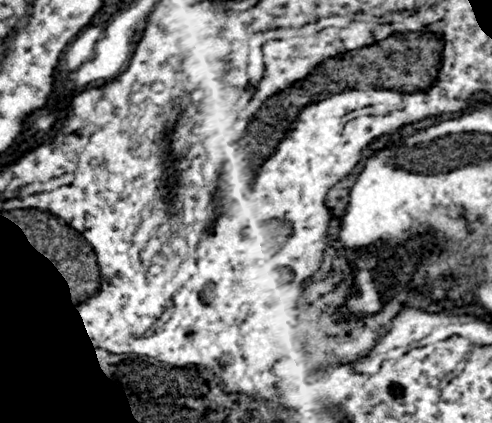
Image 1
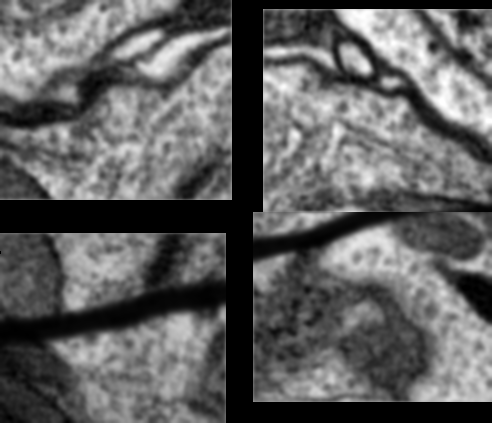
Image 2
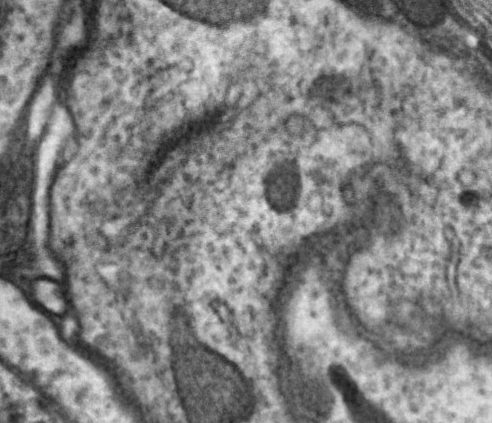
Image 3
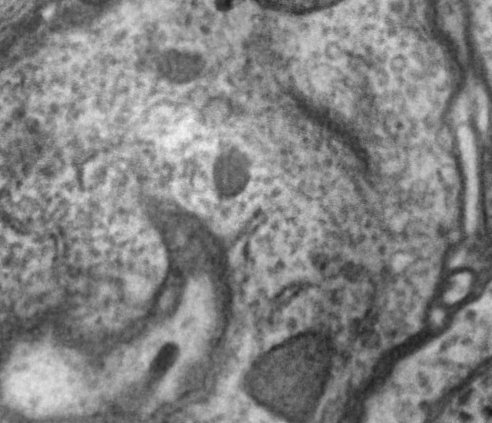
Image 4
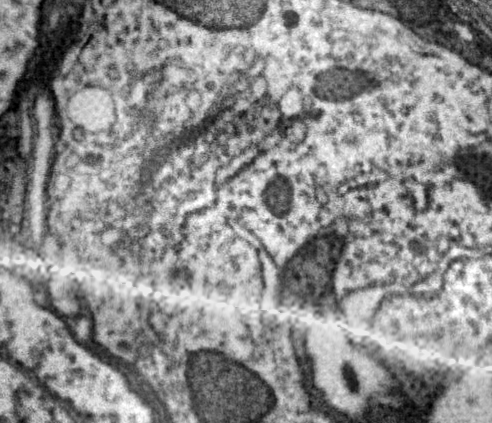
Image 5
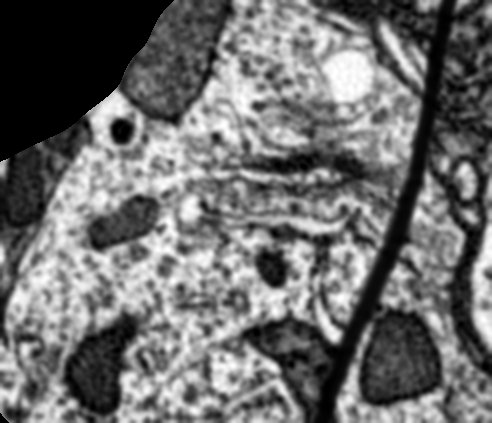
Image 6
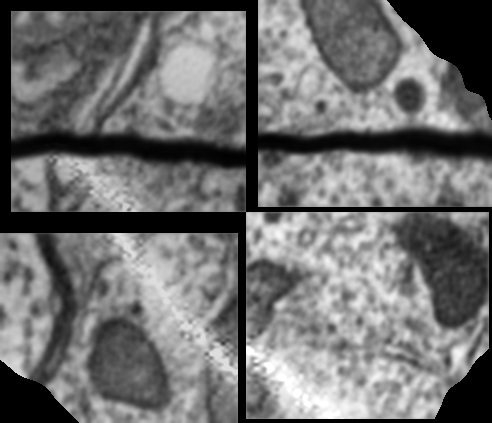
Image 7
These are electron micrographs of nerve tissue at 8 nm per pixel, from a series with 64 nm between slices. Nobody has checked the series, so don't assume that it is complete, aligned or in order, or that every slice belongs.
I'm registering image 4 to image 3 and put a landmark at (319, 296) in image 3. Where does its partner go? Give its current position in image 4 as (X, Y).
(191, 277)

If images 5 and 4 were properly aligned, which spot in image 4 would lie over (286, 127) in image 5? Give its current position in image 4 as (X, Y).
(223, 110)

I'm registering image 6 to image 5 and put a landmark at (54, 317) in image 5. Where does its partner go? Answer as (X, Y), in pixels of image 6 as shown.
(487, 188)

